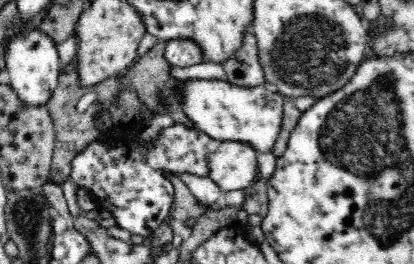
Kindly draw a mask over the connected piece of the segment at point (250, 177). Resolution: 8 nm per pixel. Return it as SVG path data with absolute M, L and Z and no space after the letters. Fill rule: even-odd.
M223 141L207 157L208 178L225 192L245 190L257 179L257 153L252 146Z

